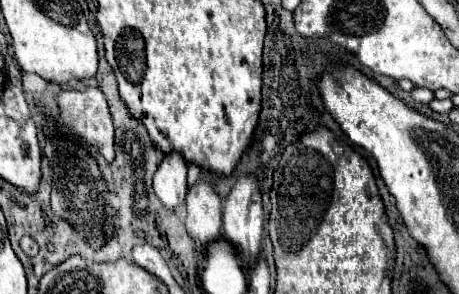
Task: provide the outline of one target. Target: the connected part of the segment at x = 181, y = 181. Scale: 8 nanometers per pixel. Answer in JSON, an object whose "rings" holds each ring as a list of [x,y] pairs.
{"rings":[[[170,152],[162,158],[158,170],[154,172],[154,192],[162,204],[174,210],[186,198],[186,174],[188,166],[180,152]]]}

